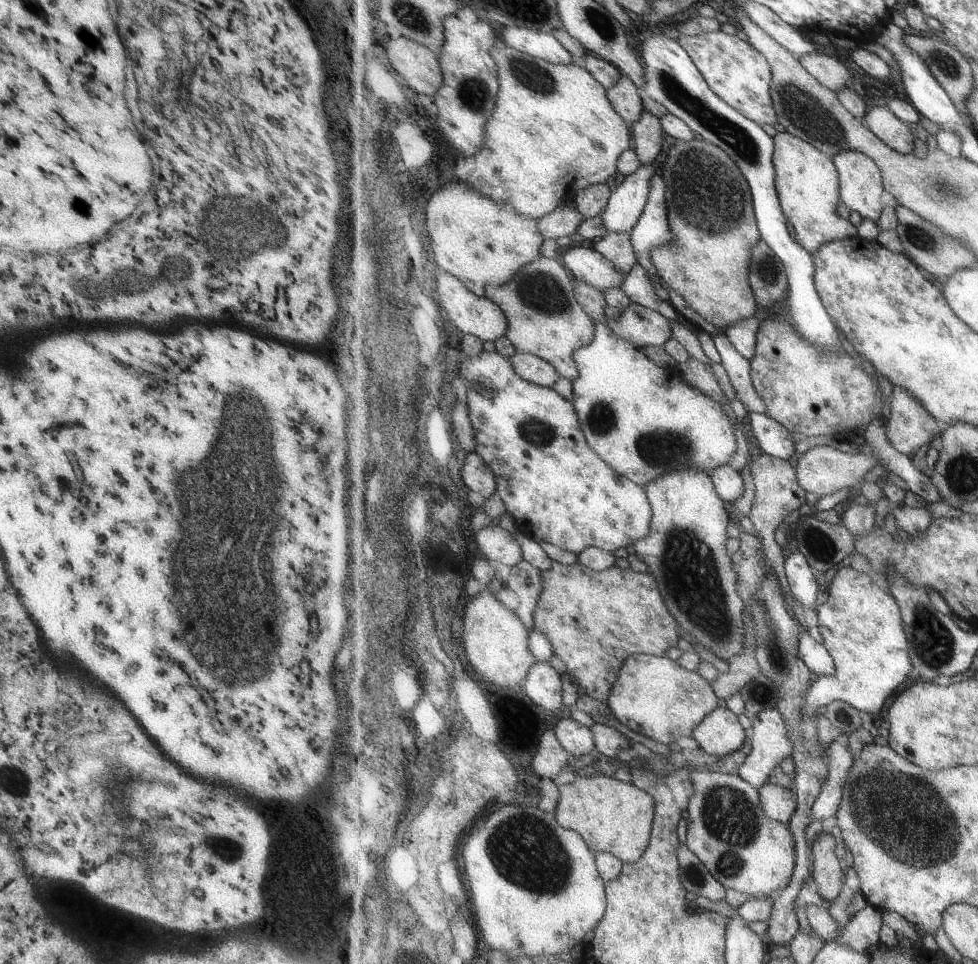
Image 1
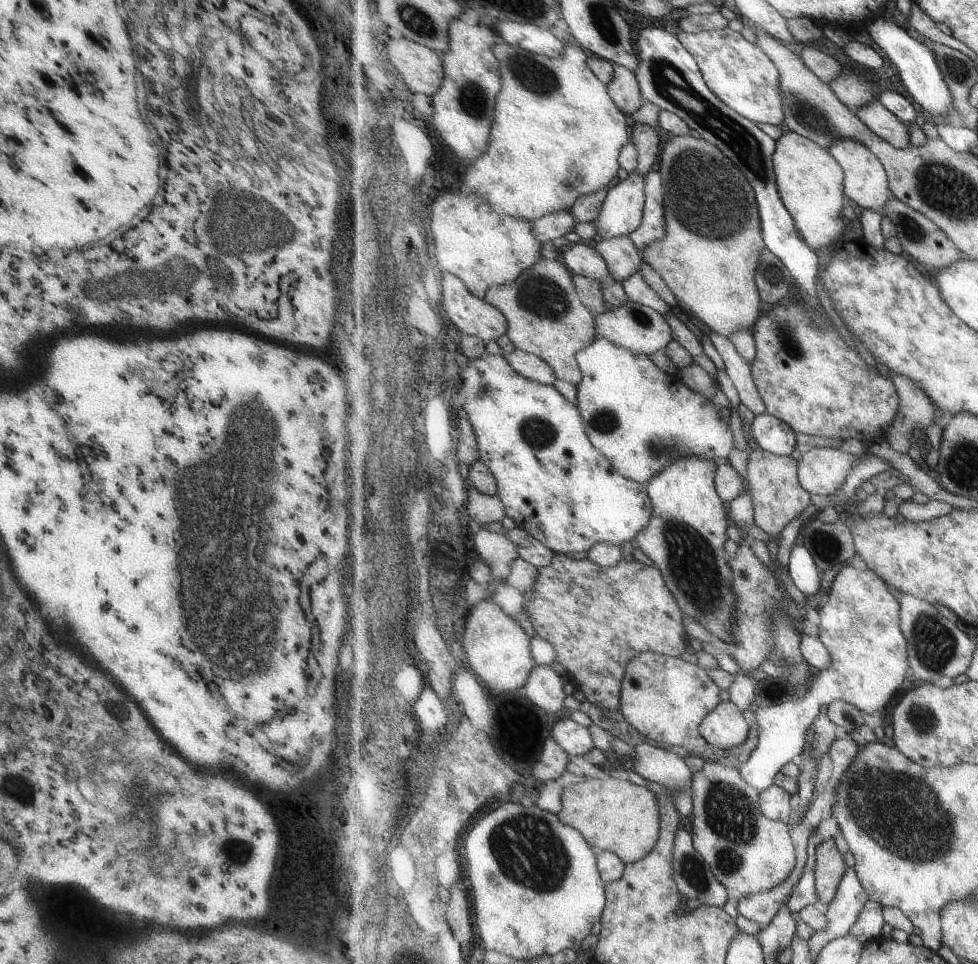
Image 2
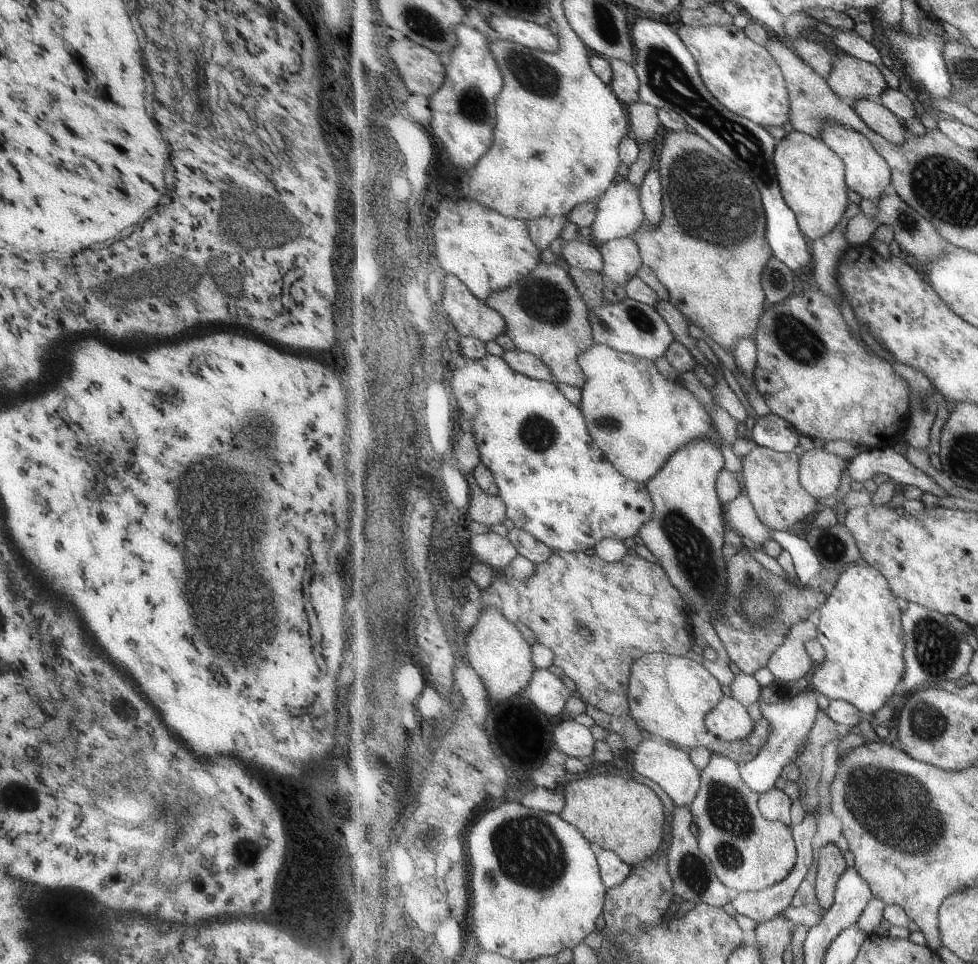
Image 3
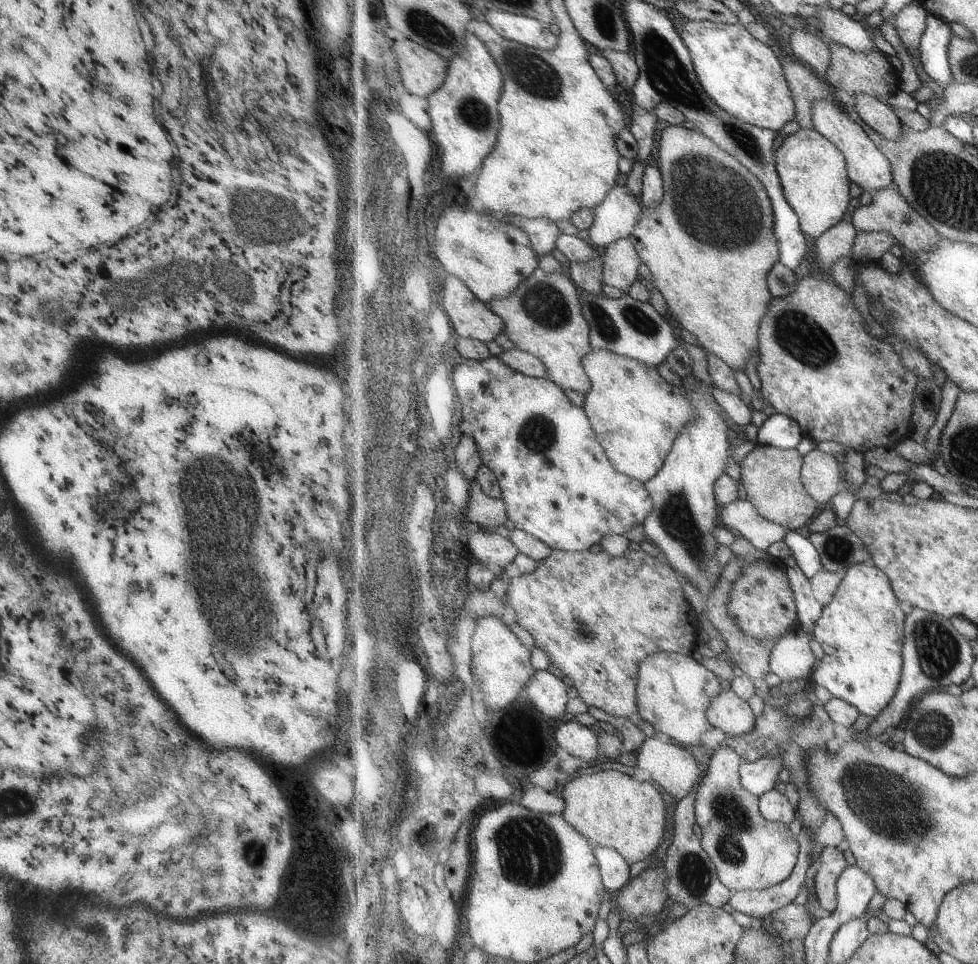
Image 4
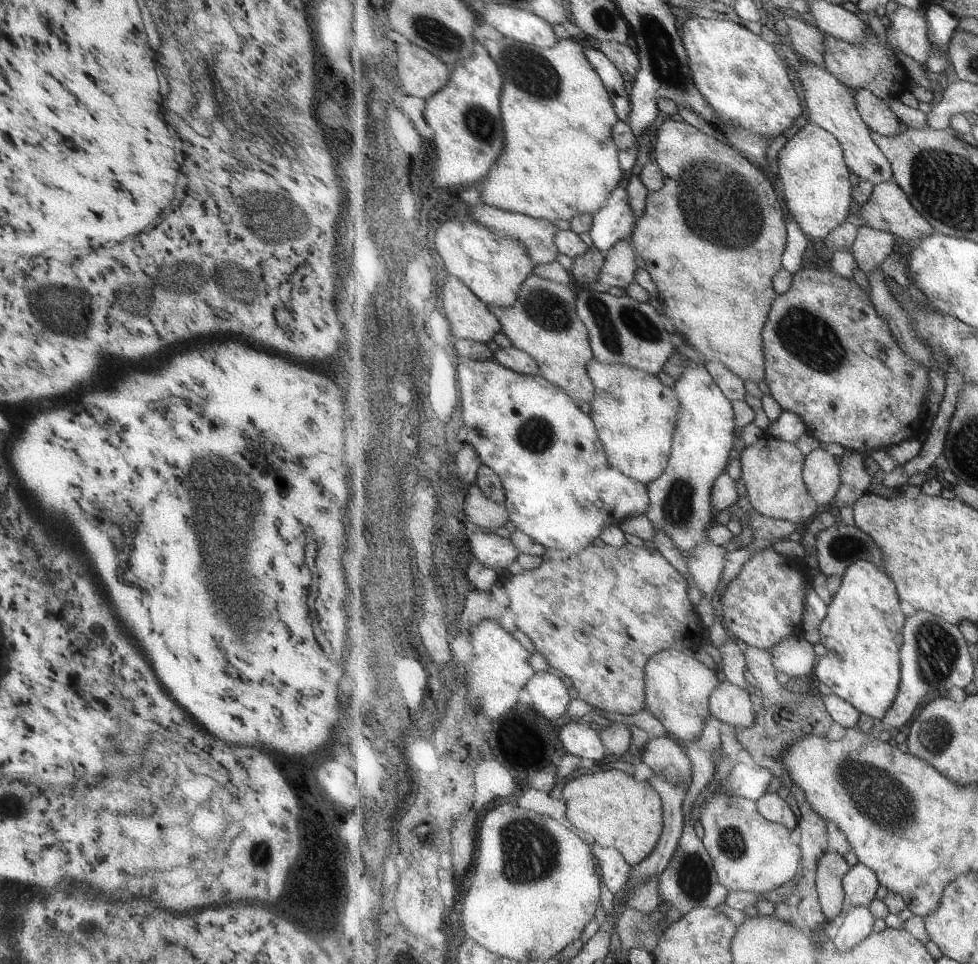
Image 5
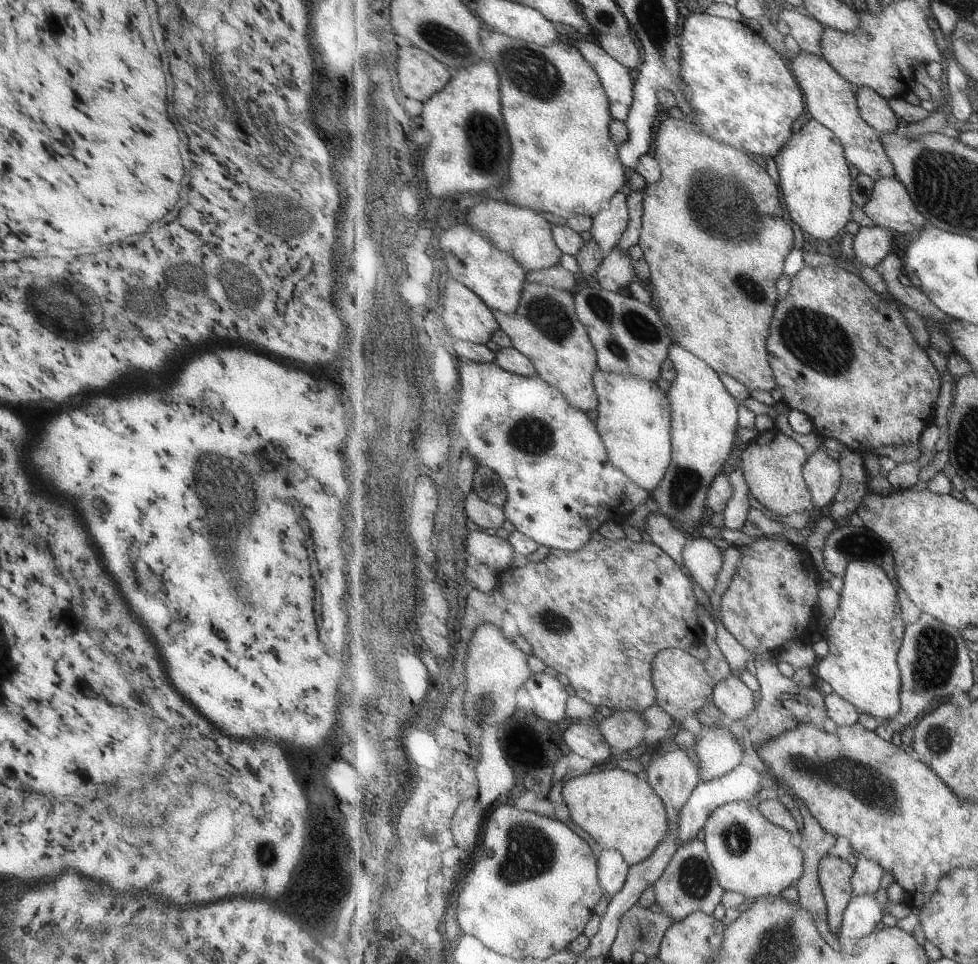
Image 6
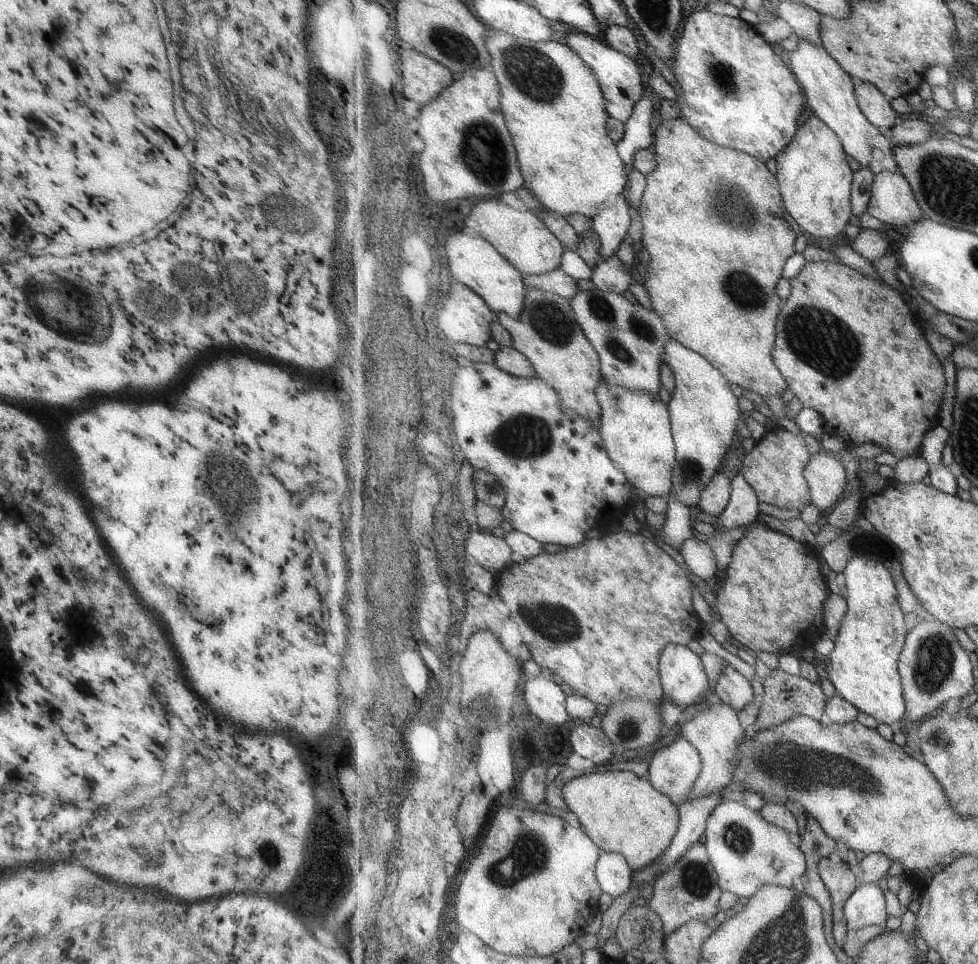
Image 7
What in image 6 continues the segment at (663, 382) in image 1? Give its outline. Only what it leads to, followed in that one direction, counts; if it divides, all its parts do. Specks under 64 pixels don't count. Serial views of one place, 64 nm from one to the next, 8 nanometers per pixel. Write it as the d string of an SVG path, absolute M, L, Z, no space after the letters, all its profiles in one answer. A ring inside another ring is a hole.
M597 368L593 378L599 399L596 423L611 462L652 494L672 460L673 412L669 391L659 388L657 382L647 382L639 376L613 374L601 368Z

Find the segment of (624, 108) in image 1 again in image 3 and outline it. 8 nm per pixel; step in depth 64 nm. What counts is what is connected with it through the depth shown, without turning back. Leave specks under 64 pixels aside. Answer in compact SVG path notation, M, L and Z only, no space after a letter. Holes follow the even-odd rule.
M611 58L609 62L611 62L614 70L614 78L610 83L613 94L626 107L641 101L639 94L640 78L634 64L629 64L629 62L619 60L618 58Z

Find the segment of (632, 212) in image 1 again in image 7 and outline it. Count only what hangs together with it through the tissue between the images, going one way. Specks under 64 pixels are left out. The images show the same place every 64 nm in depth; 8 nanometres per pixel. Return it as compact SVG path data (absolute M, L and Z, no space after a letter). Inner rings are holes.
M622 193L613 204L609 204L593 219L594 231L600 239L600 252L605 259L617 255L629 234L632 214L626 197L627 194Z

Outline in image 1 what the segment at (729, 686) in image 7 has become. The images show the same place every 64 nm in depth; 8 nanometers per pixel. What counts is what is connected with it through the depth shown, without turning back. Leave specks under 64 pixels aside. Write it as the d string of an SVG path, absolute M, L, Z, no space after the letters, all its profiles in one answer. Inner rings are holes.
M722 704L695 728L692 738L698 742L699 748L703 748L703 752L725 758L745 744L747 730L739 716Z

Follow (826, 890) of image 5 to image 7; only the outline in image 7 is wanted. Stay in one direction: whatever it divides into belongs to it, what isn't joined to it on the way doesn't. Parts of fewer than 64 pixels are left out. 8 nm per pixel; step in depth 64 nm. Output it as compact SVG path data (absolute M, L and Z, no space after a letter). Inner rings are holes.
M828 857L820 862L819 874L833 899L833 912L835 912L833 914L833 918L835 918L833 934L835 934L835 940L843 948L845 938L847 938L845 902L855 894L859 885L859 878L853 867L849 866L844 860L834 860L833 857Z

